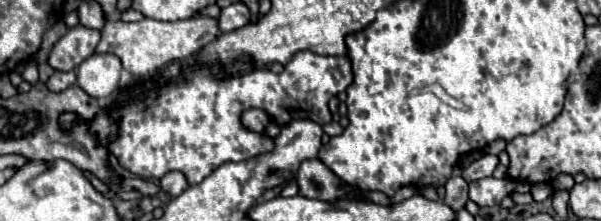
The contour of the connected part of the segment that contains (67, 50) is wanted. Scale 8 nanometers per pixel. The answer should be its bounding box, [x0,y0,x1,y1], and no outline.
[47,25,101,71]

